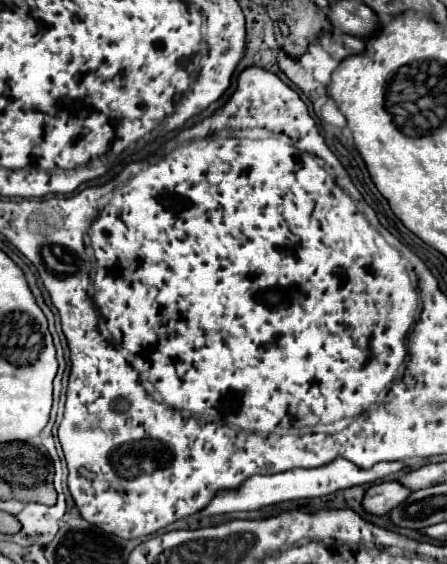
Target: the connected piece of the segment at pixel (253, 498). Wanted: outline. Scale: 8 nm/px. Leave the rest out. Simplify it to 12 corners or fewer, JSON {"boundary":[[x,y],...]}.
{"boundary":[[333,459],[311,471],[253,475],[221,491],[201,517],[321,497],[403,471],[403,461],[359,469]]}

